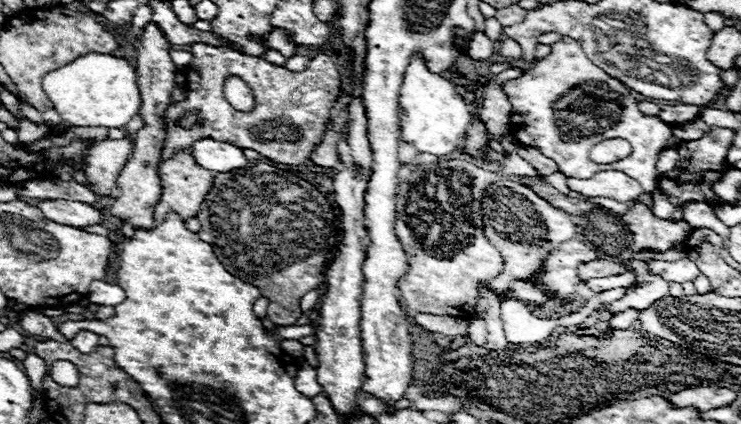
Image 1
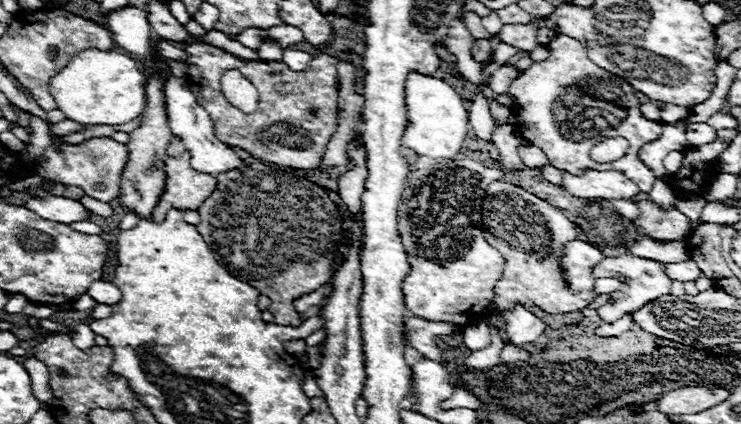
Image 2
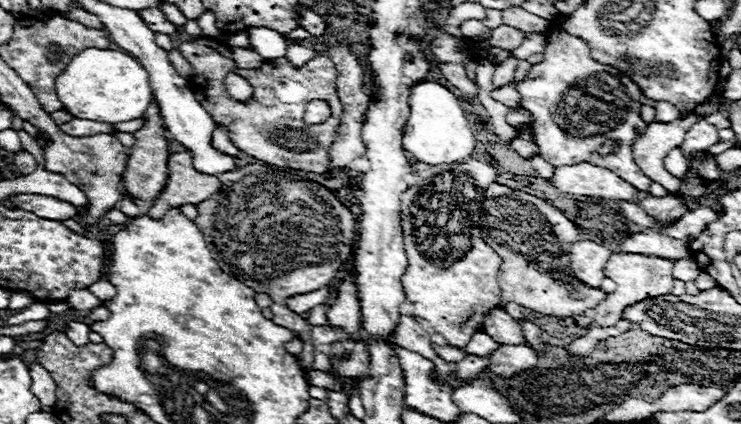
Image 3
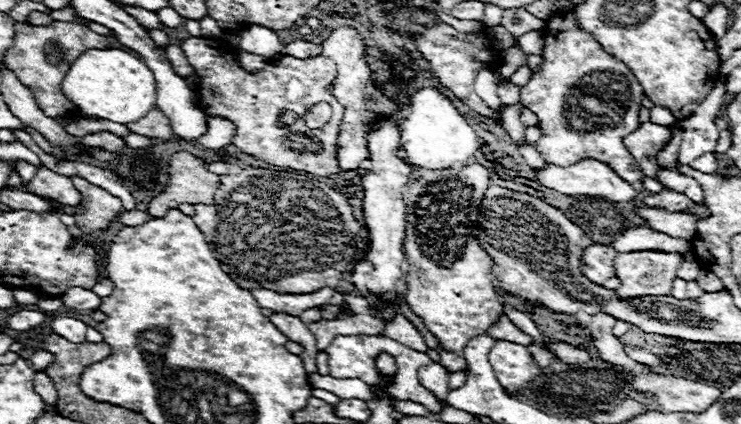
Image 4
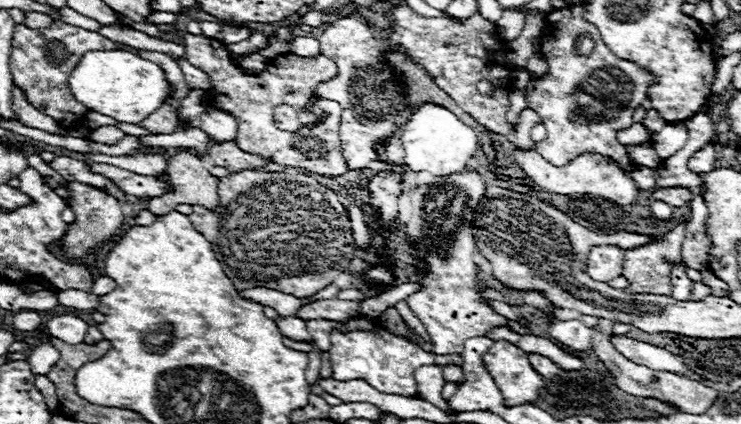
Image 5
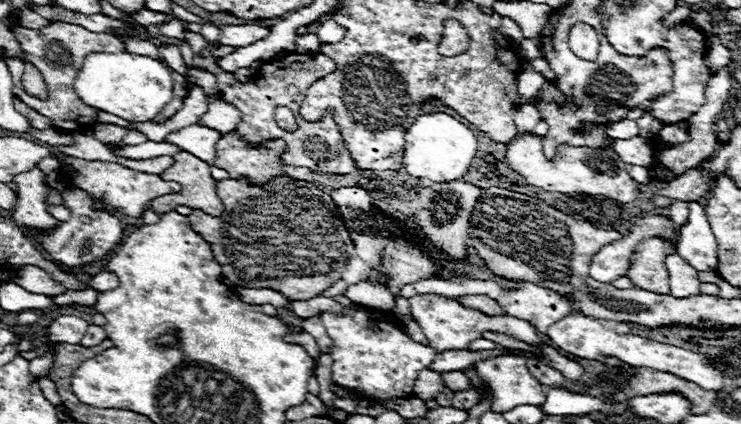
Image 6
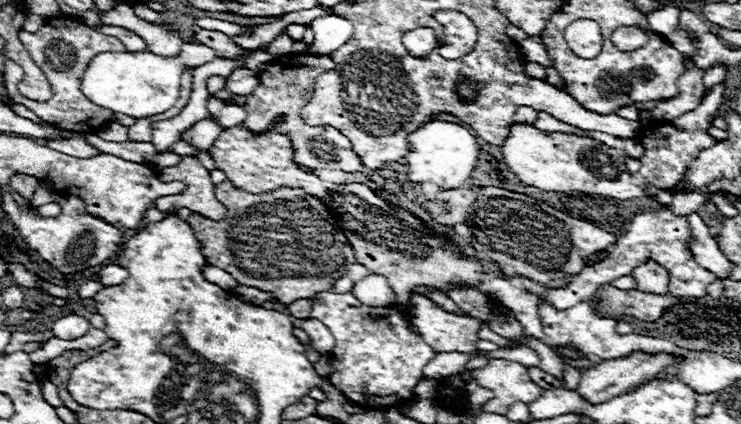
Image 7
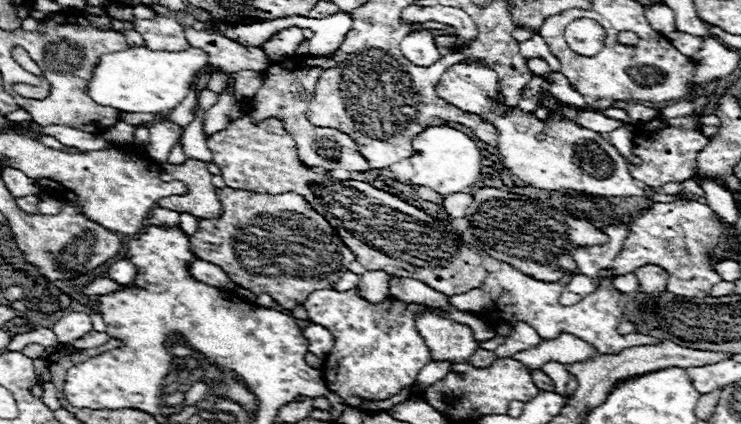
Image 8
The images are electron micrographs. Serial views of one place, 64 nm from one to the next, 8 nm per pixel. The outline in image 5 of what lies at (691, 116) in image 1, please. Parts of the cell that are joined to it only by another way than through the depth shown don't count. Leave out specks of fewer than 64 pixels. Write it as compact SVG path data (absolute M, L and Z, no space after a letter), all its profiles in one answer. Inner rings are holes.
M648 110L648 116L646 116L646 120L642 120L642 124L646 124L646 126L648 126L650 130L654 130L654 132L660 132L662 126L666 126L668 122L662 120L662 116L658 116L658 112Z

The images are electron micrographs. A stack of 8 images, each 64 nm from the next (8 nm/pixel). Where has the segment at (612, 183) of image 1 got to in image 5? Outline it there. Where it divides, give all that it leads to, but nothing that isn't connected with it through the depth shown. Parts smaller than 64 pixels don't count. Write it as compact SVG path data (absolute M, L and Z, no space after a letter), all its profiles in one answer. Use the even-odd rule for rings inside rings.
M534 148L530 152L516 150L514 158L524 168L524 172L534 180L534 184L542 186L546 192L564 194L564 196L578 196L578 194L600 196L600 198L612 200L616 204L634 204L636 202L638 188L634 186L632 178L628 178L620 166L616 166L612 160L606 160L604 156L582 154L576 160L572 160L570 164L560 166L560 168L552 166L550 162L546 162L544 158L540 158L540 154Z

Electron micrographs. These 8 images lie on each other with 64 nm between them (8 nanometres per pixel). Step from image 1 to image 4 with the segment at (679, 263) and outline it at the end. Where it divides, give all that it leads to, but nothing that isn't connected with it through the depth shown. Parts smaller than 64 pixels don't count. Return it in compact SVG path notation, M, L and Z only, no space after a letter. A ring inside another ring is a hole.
M682 260L680 270L676 272L676 276L678 276L678 278L682 278L682 280L686 280L686 282L696 280L696 278L698 278L698 274L700 274L700 266L698 266L696 262L692 262L692 260Z

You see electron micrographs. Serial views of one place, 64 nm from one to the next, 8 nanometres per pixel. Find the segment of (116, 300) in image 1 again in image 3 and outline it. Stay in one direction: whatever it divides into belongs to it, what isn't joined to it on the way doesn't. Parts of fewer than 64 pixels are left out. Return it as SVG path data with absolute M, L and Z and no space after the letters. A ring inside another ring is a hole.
M100 280L100 282L94 282L90 288L88 288L98 300L102 300L102 302L106 302L106 300L112 300L114 296L116 296L116 288L110 284L110 282L106 282L106 280Z

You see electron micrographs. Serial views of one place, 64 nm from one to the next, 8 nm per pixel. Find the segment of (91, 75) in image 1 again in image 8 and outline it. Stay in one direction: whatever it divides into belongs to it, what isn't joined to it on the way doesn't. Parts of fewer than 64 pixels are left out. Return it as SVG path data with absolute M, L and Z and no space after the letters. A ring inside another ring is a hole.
M140 46L104 54L92 70L92 78L88 80L88 96L96 104L110 106L118 112L168 112L184 100L192 74L206 64L208 52L202 52L202 48L194 46L182 52L154 52L146 46Z

